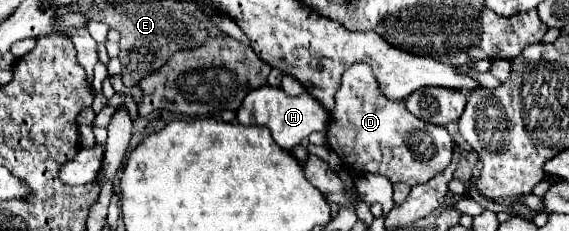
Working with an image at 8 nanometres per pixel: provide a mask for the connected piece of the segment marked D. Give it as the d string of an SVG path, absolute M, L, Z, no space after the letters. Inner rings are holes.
M353 64L345 70L341 88L335 94L335 114L327 128L327 144L341 156L343 164L353 166L355 170L383 174L393 184L405 182L407 186L429 182L431 178L441 174L453 158L453 140L449 132L443 126L421 122L419 118L409 114L403 100L391 102L383 94L379 94L379 86L371 74L371 66L367 64Z

